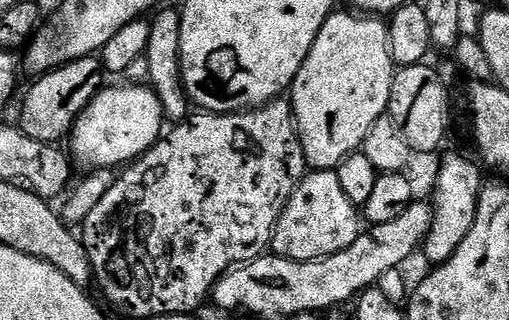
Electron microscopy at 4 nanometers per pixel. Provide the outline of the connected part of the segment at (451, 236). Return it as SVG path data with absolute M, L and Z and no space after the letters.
M448 156L436 172L436 189L432 192L432 225L422 245L422 252L428 255L429 265L445 264L458 250L462 238L470 234L480 201L480 189L486 183L486 176L480 173L481 165L475 159L467 160L464 156Z

